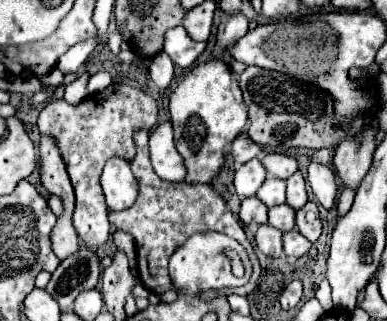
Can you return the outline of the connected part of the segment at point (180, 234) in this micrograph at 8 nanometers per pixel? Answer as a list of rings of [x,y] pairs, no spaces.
[[[136,130],[134,132],[134,144],[136,144],[136,156],[132,164],[132,172],[138,178],[140,184],[140,194],[134,202],[134,206],[130,206],[128,210],[120,210],[120,212],[110,212],[110,224],[116,226],[118,230],[124,230],[128,234],[134,236],[136,240],[136,254],[138,254],[138,272],[140,272],[140,280],[142,284],[152,290],[154,294],[164,294],[166,290],[174,288],[168,276],[168,258],[174,254],[176,248],[180,248],[194,232],[204,232],[204,230],[216,230],[222,234],[228,234],[230,238],[238,240],[252,262],[254,274],[250,278],[250,282],[242,288],[232,288],[226,290],[226,294],[240,294],[240,296],[248,296],[260,278],[260,264],[258,258],[238,222],[238,218],[226,208],[224,200],[220,194],[216,194],[212,190],[212,186],[208,184],[168,184],[166,180],[160,180],[160,176],[156,176],[152,164],[150,164],[150,154],[148,154],[148,130]]]

